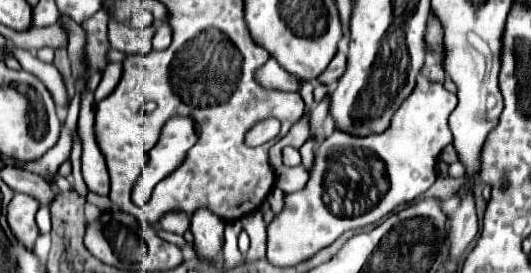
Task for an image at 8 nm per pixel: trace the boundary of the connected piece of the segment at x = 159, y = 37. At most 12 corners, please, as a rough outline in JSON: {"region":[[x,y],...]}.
{"region":[[163,22],[153,38],[153,50],[171,44],[171,26]]}

